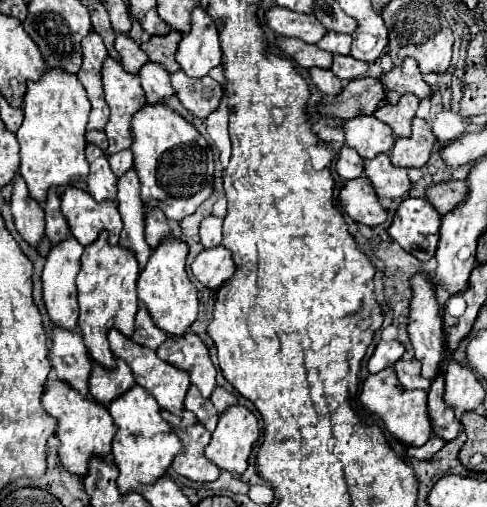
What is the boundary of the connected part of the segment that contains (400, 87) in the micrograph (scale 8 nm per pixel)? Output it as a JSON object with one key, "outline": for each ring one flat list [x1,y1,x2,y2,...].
{"outline":[[406,57,400,67,392,67,388,73,382,73,378,81,384,85,386,101,388,103,398,103,400,95,404,93,414,93,420,99,430,97,430,87,424,83,422,73,412,57]]}

